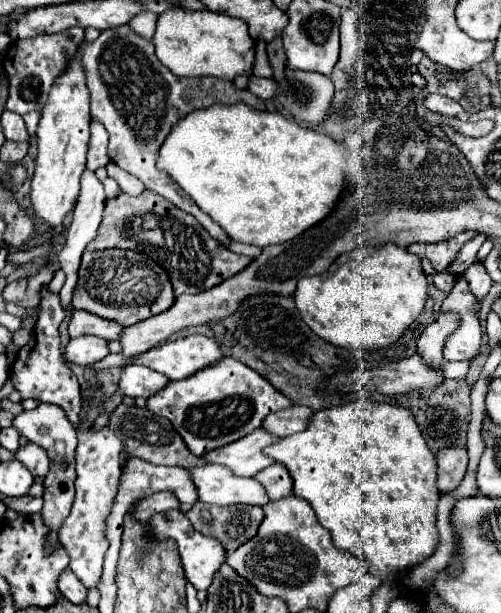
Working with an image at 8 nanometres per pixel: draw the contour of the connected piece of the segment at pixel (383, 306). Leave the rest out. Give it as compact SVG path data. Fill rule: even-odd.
M393 243L381 247L359 247L351 253L344 253L337 257L337 261L331 265L331 269L327 269L327 273L299 281L295 291L295 305L299 309L299 315L313 333L317 333L335 347L357 351L375 351L399 341L423 311L425 301L427 277L421 269L421 259Z

